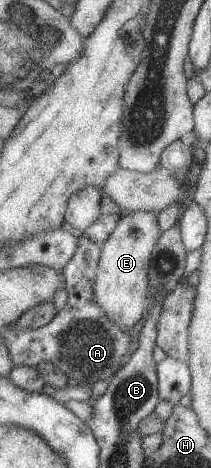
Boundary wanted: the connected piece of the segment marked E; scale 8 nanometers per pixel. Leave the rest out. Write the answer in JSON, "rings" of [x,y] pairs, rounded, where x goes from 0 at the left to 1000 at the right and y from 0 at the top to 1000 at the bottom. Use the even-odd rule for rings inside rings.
{"rings":[[[692,451],[583,453],[550,496],[488,521],[493,534],[450,615],[460,643],[578,705],[616,707],[692,675],[711,635],[706,560],[763,496],[744,457]]]}

